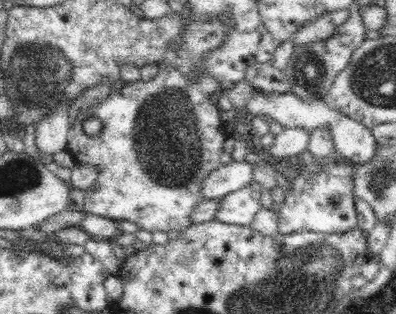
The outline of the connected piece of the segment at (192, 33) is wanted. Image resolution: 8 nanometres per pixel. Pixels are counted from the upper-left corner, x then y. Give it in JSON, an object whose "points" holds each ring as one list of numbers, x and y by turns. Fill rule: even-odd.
{"points":[[194,20,185,31,181,41,181,48,170,57,170,61,174,65,178,65,177,69,173,68,162,68,156,75,155,79,152,81,136,81,131,83,124,83,124,86,119,89,114,89,111,91,100,103,88,106,86,109,80,109,74,117,74,121,70,123,70,129,67,133,67,146,69,153,73,158,75,163,89,163,90,165,95,165,98,169,98,177,96,178,95,184,89,189,89,192,86,193,84,198,85,211,88,214,94,214,100,217,107,217,108,219,114,220,126,220,132,223,135,223,138,226,138,229,145,229,150,231,152,234,157,231,162,231,168,233,168,231,178,231,182,233,184,230,187,230,194,224,192,221,191,213,195,208,196,204,199,204,203,199,203,181,210,175,215,169,218,169,221,166,220,163,220,153,222,153,223,148,222,144,227,139,228,131,231,130,222,119,219,118,222,112,222,109,215,103,212,103,208,97,210,94,214,93,216,90,221,90,224,88,223,85,220,85,219,82,214,77,209,77,206,73,199,73,194,67,194,63,204,55,208,53,210,49,216,49,216,45,220,45,220,41,224,41,224,37,228,35,228,26,224,26,220,20],[86,117,97,117,103,125,103,130,100,132,100,135,94,137,88,137,84,132,82,132,81,127,82,123,86,121]]}

